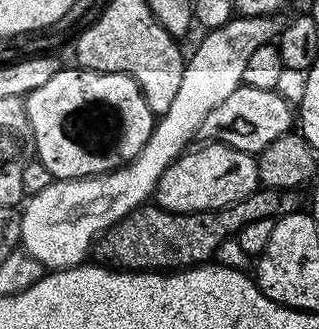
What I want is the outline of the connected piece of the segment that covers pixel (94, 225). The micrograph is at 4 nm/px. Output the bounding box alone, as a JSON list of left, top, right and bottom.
[20,16,281,271]

